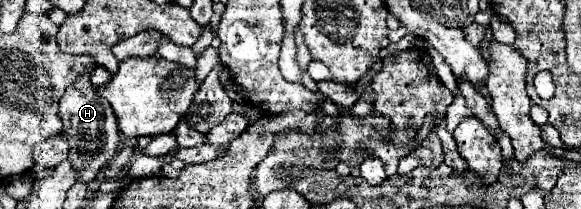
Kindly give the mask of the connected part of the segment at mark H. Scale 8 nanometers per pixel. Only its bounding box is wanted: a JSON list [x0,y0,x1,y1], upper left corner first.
[58,72,118,182]

